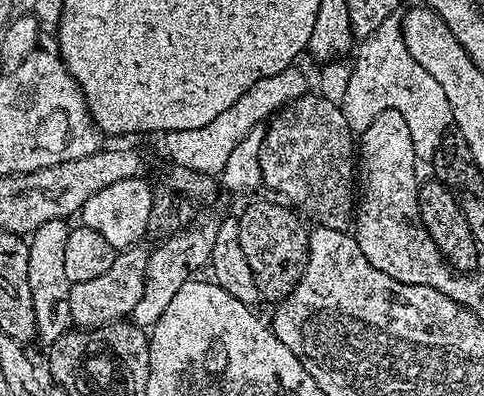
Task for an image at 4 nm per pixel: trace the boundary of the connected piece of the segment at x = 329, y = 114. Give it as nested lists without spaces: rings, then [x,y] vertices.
[[[307,95],[283,105],[266,125],[266,134],[259,149],[259,165],[265,187],[267,185],[283,193],[295,210],[301,211],[307,218],[315,217],[321,228],[342,231],[349,221],[351,224],[356,213],[356,137],[335,102],[321,95]]]

